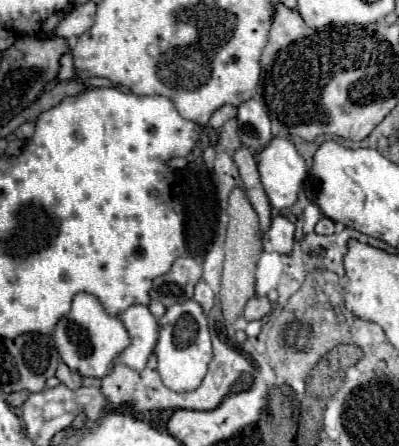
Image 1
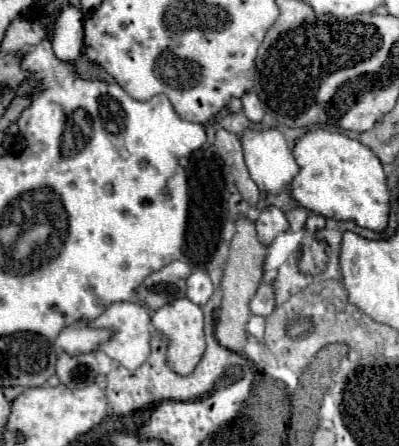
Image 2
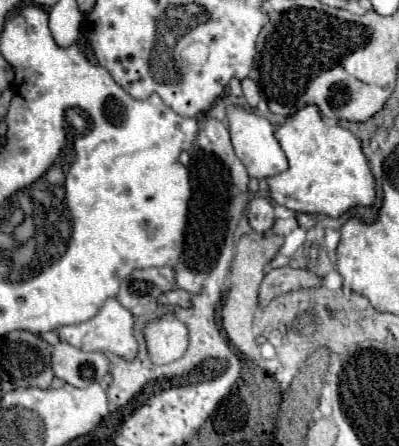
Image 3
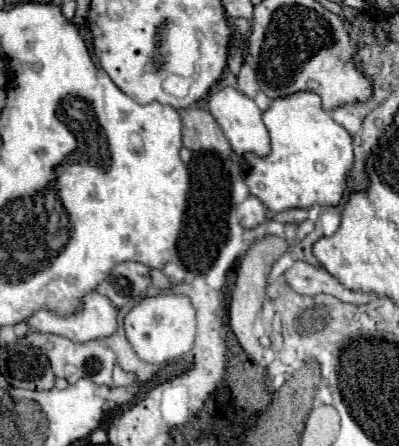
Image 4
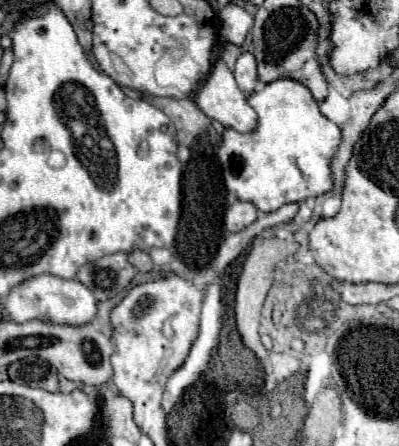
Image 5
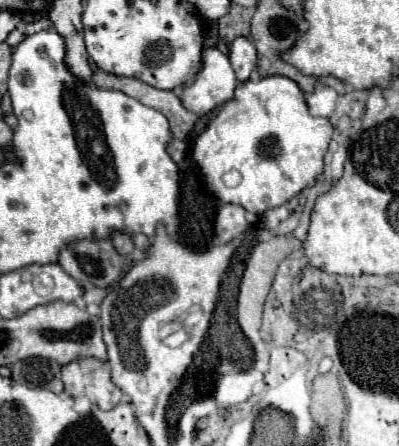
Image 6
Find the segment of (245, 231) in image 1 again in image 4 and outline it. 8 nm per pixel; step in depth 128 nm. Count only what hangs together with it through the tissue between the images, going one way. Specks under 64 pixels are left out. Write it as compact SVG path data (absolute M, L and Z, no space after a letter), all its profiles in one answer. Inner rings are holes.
M264 236L260 242L252 244L248 248L248 252L242 256L240 266L238 266L238 278L232 290L232 300L230 300L230 326L240 342L240 346L244 348L244 352L260 362L264 358L264 348L260 346L258 338L254 336L254 322L260 314L262 302L266 300L266 286L268 286L268 274L274 266L274 262L288 250L288 242L280 236Z

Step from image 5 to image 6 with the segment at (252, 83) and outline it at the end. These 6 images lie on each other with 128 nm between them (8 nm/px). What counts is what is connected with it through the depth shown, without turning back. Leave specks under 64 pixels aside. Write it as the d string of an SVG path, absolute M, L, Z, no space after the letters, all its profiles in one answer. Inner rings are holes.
M238 36L230 46L230 62L240 82L248 80L257 67L257 51L246 36Z

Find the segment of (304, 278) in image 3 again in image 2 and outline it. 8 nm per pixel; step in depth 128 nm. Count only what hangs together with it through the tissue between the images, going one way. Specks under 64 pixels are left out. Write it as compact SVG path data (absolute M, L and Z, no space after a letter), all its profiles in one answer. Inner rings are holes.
M262 282L256 296L250 302L250 310L252 314L258 316L268 316L274 310L274 294L276 294L276 286L274 282Z

